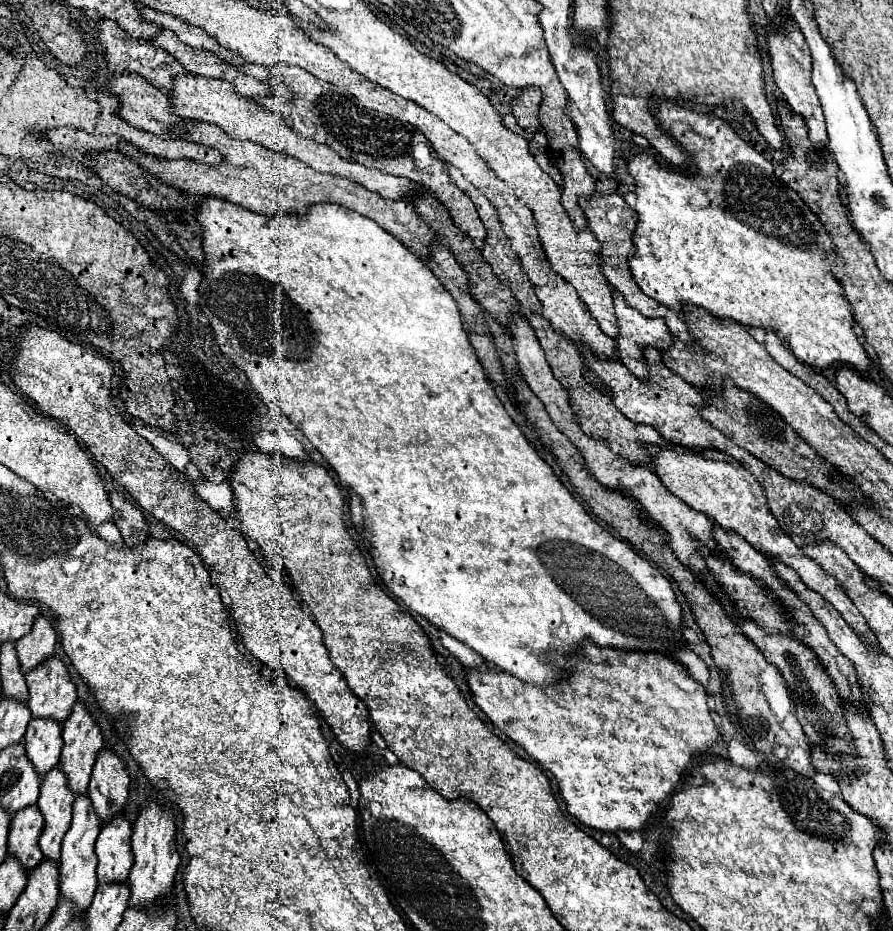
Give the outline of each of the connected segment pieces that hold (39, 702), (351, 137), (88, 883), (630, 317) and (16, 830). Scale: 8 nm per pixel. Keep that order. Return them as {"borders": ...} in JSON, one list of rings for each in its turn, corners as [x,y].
{"borders":[[[[58,657],[46,659],[34,671],[30,671],[26,675],[26,685],[30,691],[28,709],[32,719],[48,717],[58,723],[68,719],[76,703],[76,687]]],[[[274,65],[270,69],[270,85],[278,83],[284,83],[294,93],[292,101],[284,101],[280,95],[274,93],[270,93],[268,97],[256,97],[254,101],[272,111],[274,115],[282,115],[282,121],[290,129],[294,129],[298,137],[310,137],[318,143],[324,143],[332,147],[338,155],[344,155],[344,159],[348,161],[380,169],[390,175],[408,177],[428,187],[440,199],[440,203],[448,207],[456,227],[464,229],[464,233],[472,239],[486,239],[486,229],[474,209],[474,203],[454,183],[450,183],[446,175],[446,163],[438,159],[430,143],[412,125],[362,107],[352,95],[344,95],[332,83],[316,79],[314,75],[298,67]]],[[[76,797],[74,801],[74,819],[64,835],[62,841],[62,859],[58,867],[58,877],[60,877],[60,897],[70,899],[74,903],[74,911],[86,911],[92,903],[98,879],[96,879],[96,853],[94,853],[94,843],[100,833],[100,821],[98,815],[92,809],[92,803],[88,797]]],[[[618,289],[612,291],[612,297],[614,297],[614,311],[616,311],[616,319],[618,319],[618,335],[614,339],[616,343],[616,353],[620,357],[620,361],[634,373],[638,375],[638,379],[648,379],[648,367],[646,367],[646,361],[644,361],[644,355],[642,355],[642,349],[646,345],[650,347],[656,347],[660,351],[664,351],[666,347],[670,347],[670,331],[664,323],[664,319],[650,319],[650,317],[644,317],[640,311],[632,309],[630,305],[626,305],[622,293]]],[[[36,805],[18,811],[10,821],[8,855],[16,857],[26,871],[38,867],[38,863],[42,863],[44,859],[38,847],[42,825],[44,825],[44,817],[40,815]]]]}

